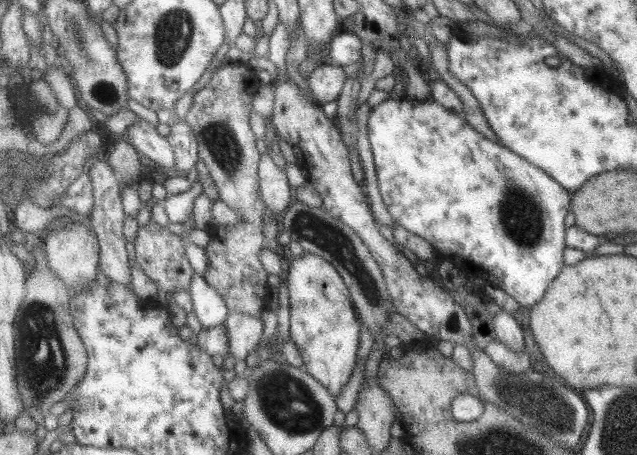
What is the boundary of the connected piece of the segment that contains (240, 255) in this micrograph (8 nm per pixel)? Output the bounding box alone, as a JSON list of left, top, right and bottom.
[184,63,272,317]

